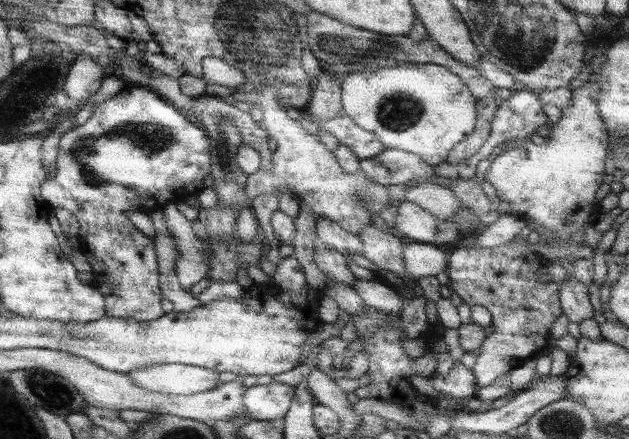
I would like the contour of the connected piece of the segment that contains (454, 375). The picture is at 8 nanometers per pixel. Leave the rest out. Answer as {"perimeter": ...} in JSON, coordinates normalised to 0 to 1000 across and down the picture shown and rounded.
{"perimeter":[[[731,820],[722,827],[709,856],[685,854],[680,863],[690,888],[698,895],[709,895],[727,913],[755,904],[760,886],[754,850],[736,831]]]}

